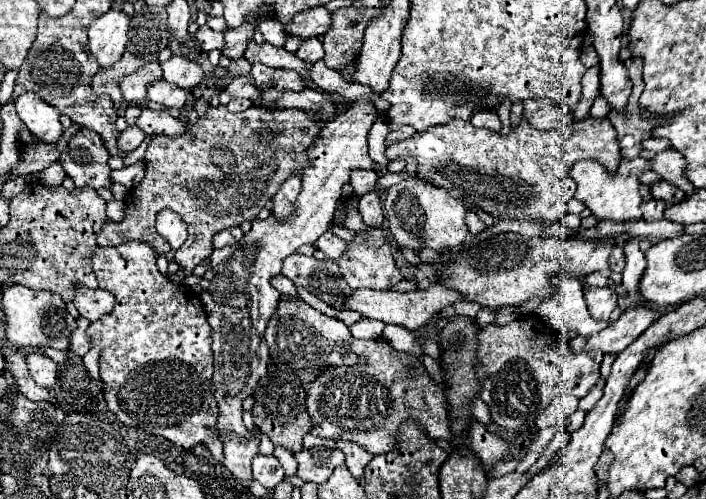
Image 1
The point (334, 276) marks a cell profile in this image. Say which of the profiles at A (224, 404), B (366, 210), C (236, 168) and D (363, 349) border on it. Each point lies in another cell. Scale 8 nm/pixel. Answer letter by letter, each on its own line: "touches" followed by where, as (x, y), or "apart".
A: touches (284, 259)
B: apart
C: apart
D: apart

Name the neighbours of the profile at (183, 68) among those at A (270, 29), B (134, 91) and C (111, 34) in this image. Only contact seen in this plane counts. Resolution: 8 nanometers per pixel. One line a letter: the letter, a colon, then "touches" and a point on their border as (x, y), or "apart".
A: apart
B: touches (161, 71)
C: apart

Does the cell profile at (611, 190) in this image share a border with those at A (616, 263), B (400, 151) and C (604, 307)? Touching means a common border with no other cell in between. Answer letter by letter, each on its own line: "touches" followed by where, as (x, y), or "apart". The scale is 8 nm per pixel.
A: apart
B: touches (592, 160)
C: apart

